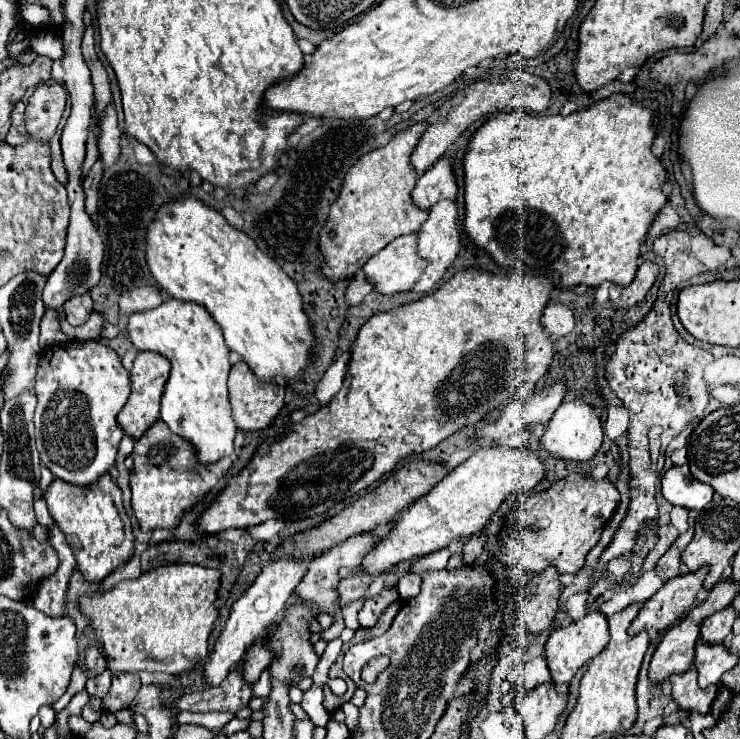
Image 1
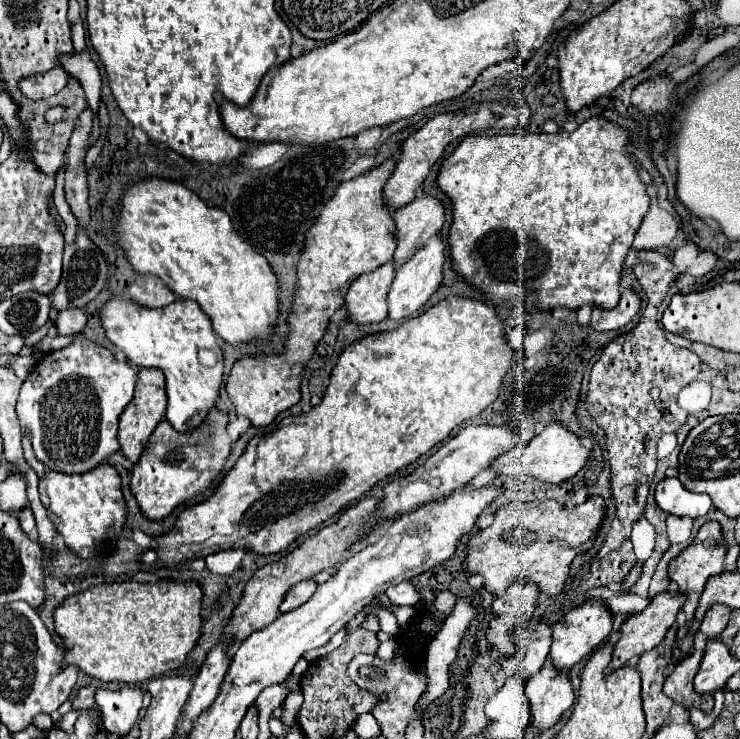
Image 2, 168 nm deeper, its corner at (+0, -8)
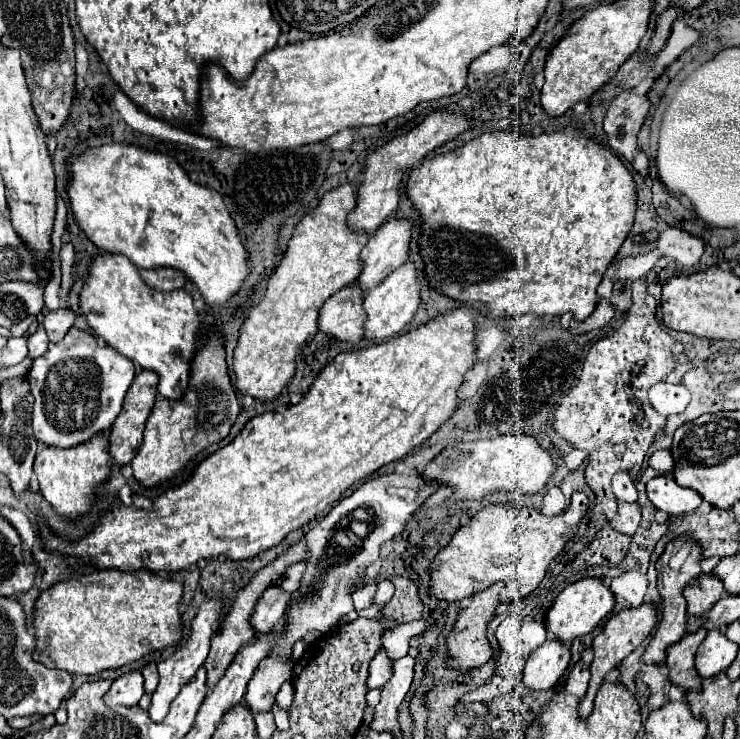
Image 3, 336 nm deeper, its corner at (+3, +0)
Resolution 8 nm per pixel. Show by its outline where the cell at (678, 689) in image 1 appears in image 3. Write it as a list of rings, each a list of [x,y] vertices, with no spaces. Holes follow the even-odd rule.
[[[699,628],[697,632],[685,634],[679,642],[667,648],[667,660],[665,666],[669,670],[669,680],[677,686],[683,686],[685,690],[699,690],[701,678],[695,670],[695,652],[699,644],[703,642],[707,630]]]

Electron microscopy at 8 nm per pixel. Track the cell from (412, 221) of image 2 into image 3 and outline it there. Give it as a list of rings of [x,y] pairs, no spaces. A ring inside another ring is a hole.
[[[389,218],[361,250],[363,270],[357,276],[357,286],[367,292],[383,282],[395,268],[407,262],[411,240],[411,222]]]

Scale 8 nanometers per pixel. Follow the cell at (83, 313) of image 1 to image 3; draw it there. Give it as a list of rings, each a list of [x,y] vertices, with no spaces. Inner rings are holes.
[[[59,308],[59,310],[53,310],[45,316],[45,332],[47,332],[47,338],[49,342],[59,342],[63,340],[63,336],[67,334],[67,330],[73,326],[75,322],[75,314],[69,310],[69,308]]]

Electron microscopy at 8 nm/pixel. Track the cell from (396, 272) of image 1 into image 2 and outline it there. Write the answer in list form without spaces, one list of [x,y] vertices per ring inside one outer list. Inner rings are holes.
[[[394,260],[386,262],[384,266],[362,274],[358,280],[352,282],[344,306],[352,322],[380,322],[388,316],[388,290],[392,286],[396,274]]]

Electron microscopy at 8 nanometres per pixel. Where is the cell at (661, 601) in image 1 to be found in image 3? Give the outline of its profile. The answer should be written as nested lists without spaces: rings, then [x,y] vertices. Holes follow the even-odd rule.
[[[643,604],[641,608],[625,608],[625,610],[621,610],[619,614],[611,616],[611,618],[607,620],[607,624],[603,626],[603,630],[593,638],[593,642],[591,642],[591,648],[593,648],[591,680],[589,680],[589,688],[587,688],[583,700],[581,700],[579,708],[577,708],[577,714],[579,714],[581,718],[591,714],[591,710],[593,710],[593,698],[595,698],[595,694],[597,694],[597,690],[599,690],[599,686],[601,686],[605,674],[607,674],[609,670],[613,670],[625,656],[629,656],[629,654],[651,634],[655,622],[657,622],[657,612],[655,612],[655,606],[651,606],[651,604]]]

